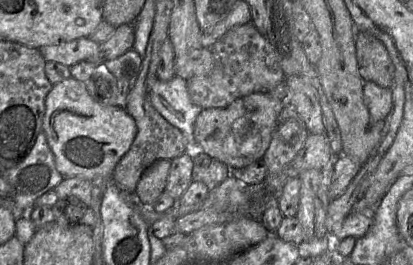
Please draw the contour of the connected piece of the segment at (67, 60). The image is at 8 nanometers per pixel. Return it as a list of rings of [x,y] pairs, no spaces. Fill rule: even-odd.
[[[81,37],[67,42],[39,48],[45,61],[55,61],[71,67],[82,61],[95,57],[100,49],[100,44],[89,37]]]

